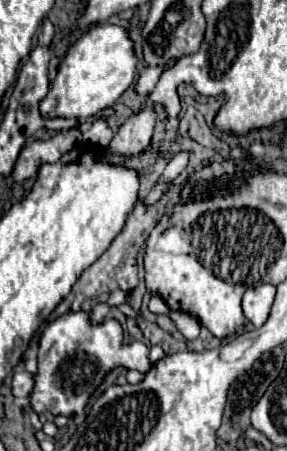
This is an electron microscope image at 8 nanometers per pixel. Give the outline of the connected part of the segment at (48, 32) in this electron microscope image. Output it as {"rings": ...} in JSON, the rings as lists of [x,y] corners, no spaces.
{"rings":[[[45,19],[42,25],[42,31],[38,37],[38,43],[41,46],[49,46],[55,34],[55,29],[50,20]]]}

